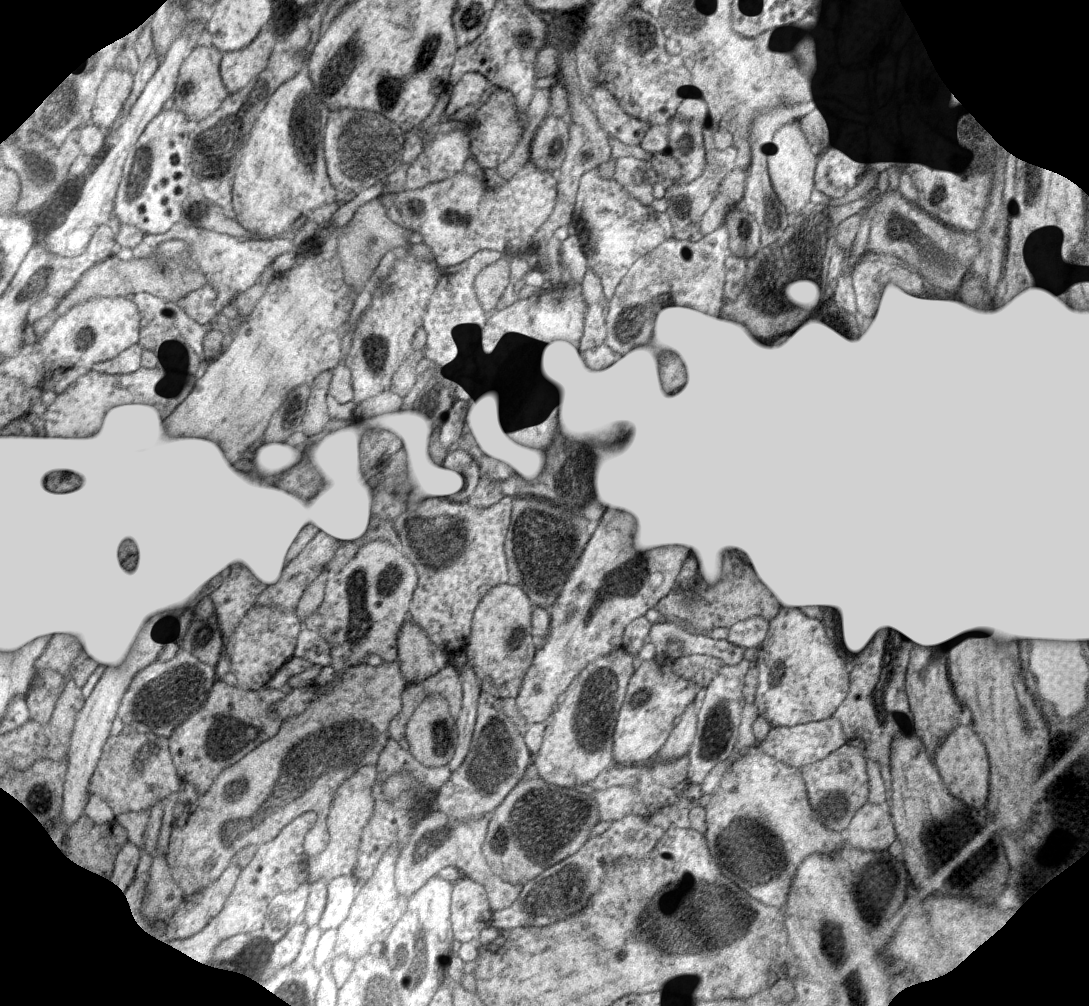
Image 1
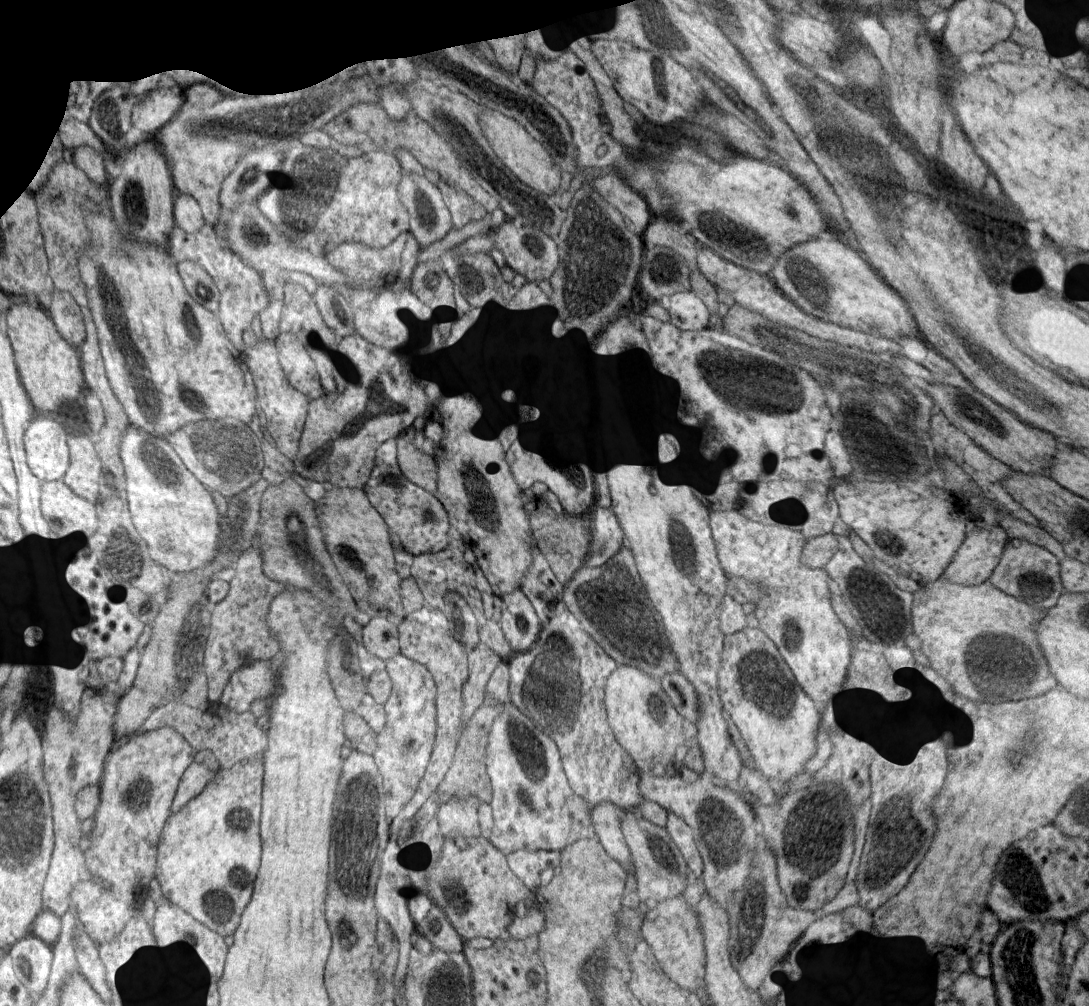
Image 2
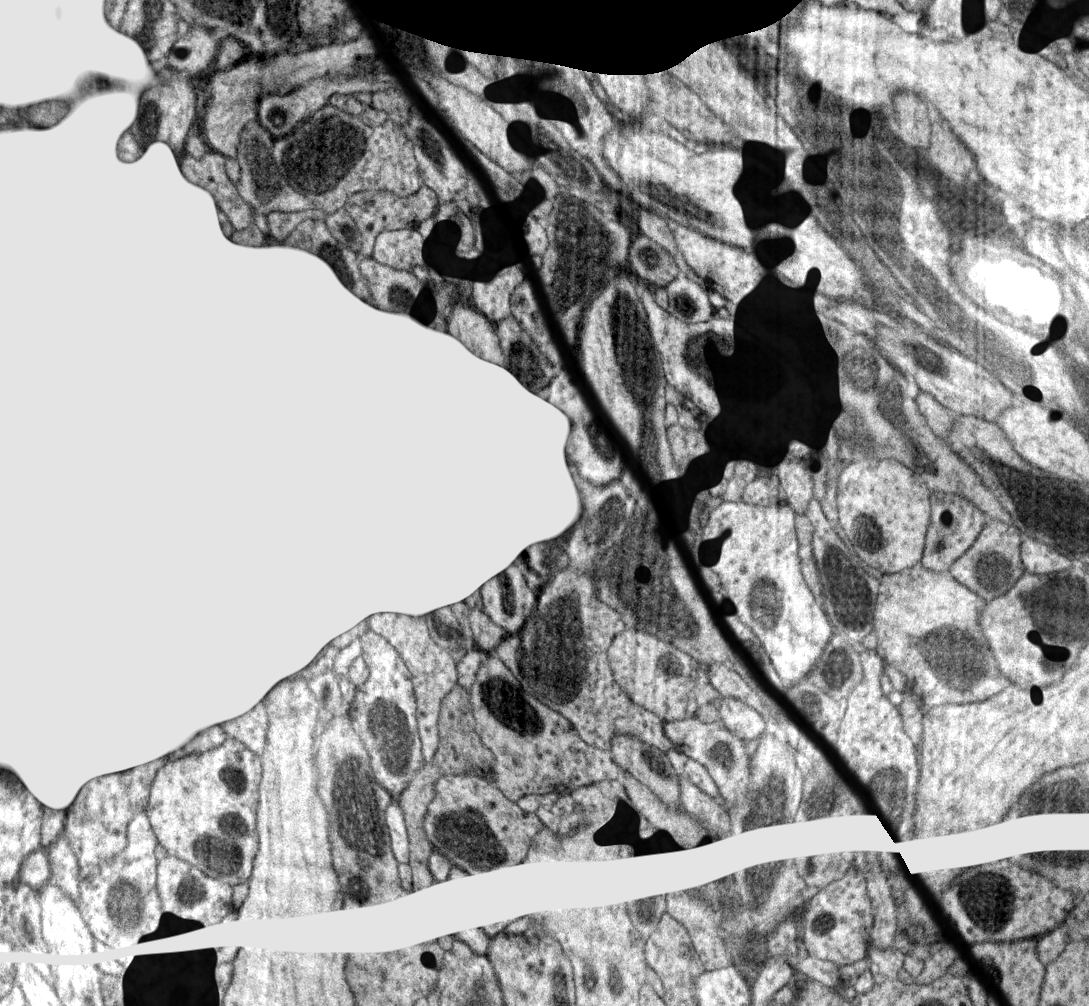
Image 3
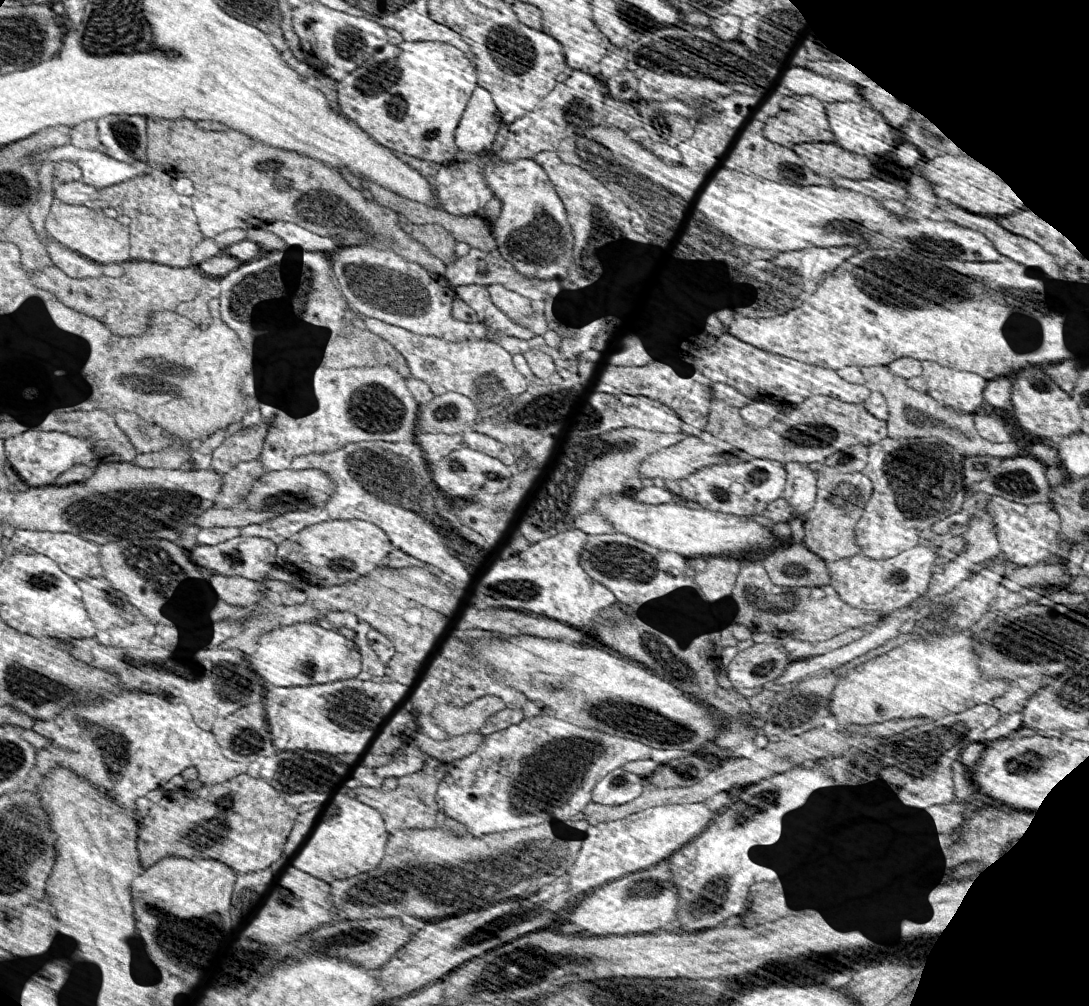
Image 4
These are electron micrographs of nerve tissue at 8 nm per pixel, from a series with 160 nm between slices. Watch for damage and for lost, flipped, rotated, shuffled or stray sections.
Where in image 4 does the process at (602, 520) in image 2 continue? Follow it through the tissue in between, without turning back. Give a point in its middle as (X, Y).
(386, 484)

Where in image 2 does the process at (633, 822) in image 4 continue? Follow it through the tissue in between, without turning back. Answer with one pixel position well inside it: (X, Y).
(755, 292)

